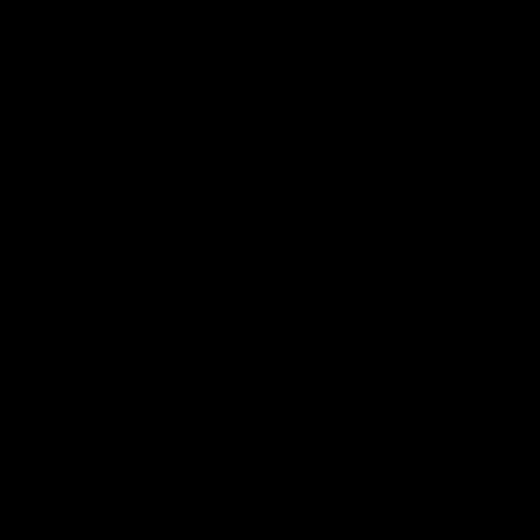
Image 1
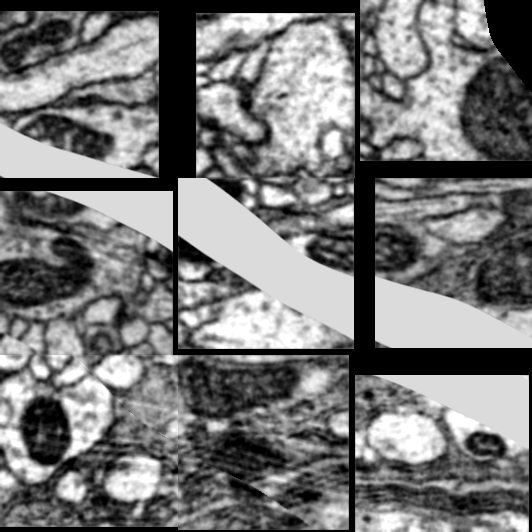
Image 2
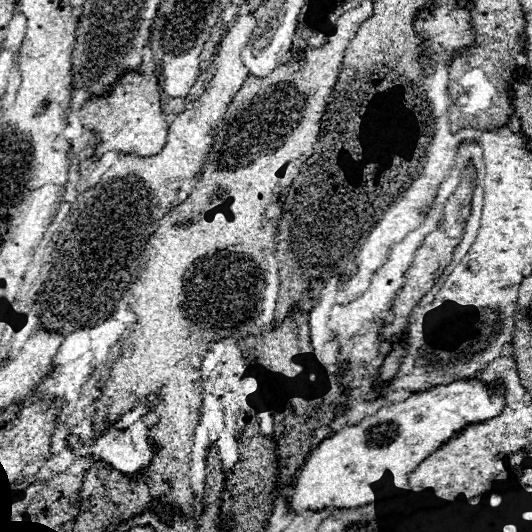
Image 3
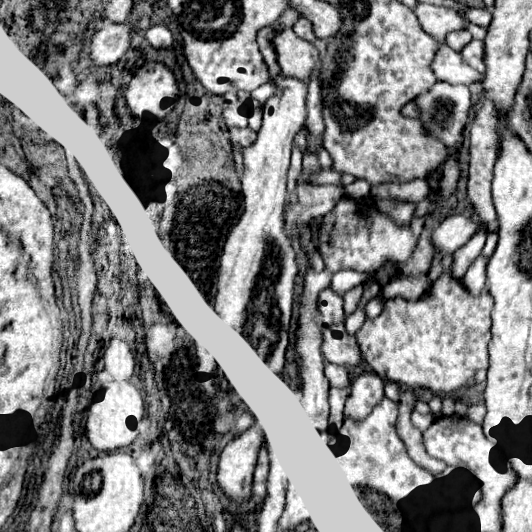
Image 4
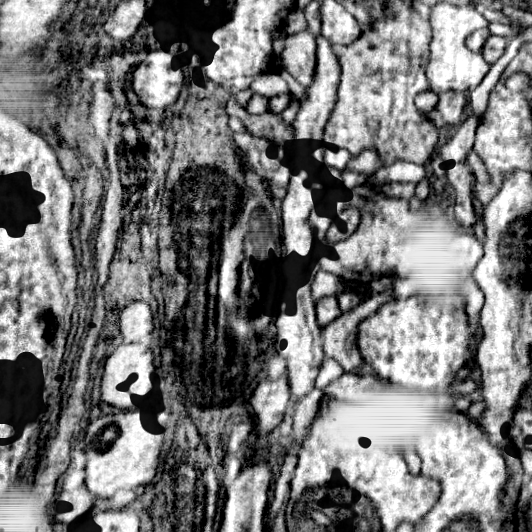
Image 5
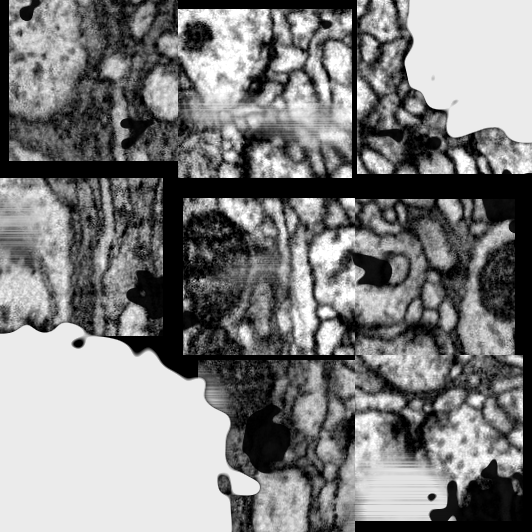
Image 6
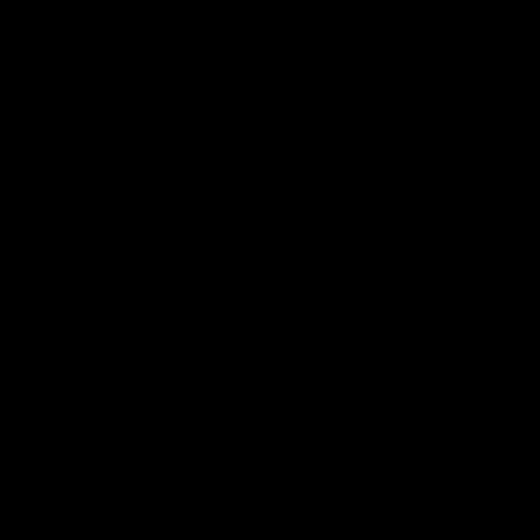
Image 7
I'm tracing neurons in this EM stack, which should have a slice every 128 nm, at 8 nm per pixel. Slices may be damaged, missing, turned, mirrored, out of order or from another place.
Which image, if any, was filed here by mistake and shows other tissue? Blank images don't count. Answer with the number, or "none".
3

